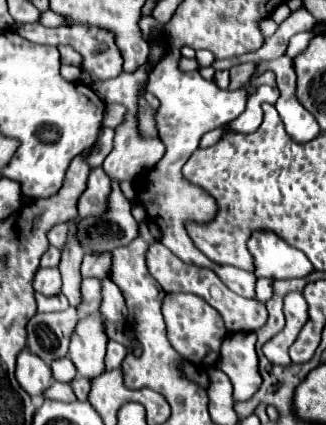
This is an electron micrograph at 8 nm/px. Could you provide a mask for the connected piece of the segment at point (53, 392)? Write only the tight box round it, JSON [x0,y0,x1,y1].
[45,382,75,402]

